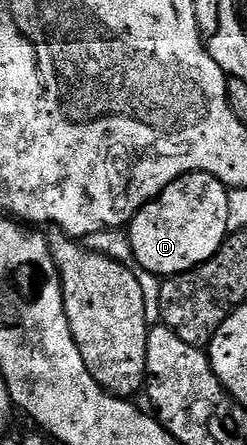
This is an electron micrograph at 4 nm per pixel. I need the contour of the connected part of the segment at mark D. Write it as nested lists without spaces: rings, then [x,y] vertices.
[[[190,172],[181,178],[177,178],[165,190],[156,196],[150,204],[140,208],[129,225],[129,235],[135,263],[142,271],[151,272],[153,275],[166,278],[176,276],[182,272],[193,270],[201,266],[209,258],[217,254],[217,250],[223,245],[229,233],[229,189],[222,184],[213,174],[204,172]]]

